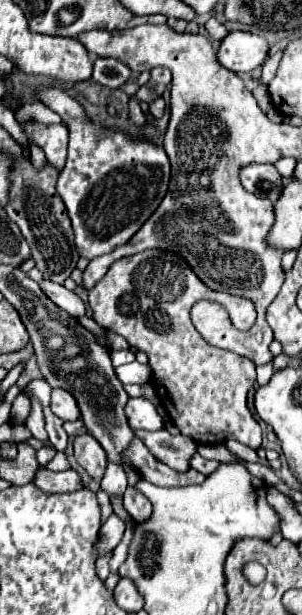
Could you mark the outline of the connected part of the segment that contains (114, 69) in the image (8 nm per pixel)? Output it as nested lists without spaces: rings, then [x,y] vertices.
[[[97,58],[93,66],[93,80],[107,86],[119,88],[131,78],[131,68],[117,58]]]

